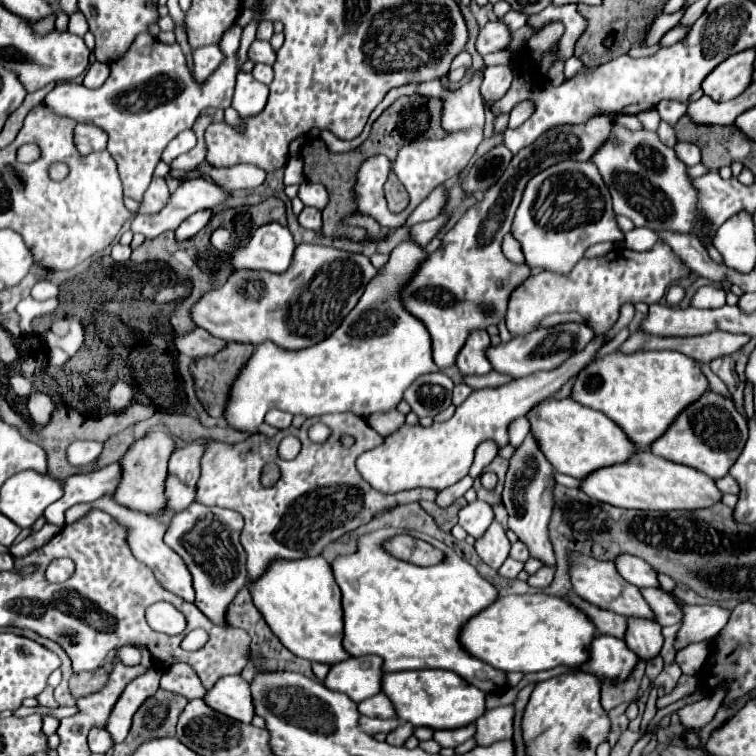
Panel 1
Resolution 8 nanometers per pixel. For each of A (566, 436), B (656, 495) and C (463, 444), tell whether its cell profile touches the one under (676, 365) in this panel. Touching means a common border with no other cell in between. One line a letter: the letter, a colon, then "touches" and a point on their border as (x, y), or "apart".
A: touches (606, 416)
B: touches (642, 449)
C: touches (582, 367)

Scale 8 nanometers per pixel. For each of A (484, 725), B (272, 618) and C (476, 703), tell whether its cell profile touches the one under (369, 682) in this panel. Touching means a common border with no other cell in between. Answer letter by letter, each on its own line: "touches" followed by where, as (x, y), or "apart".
A: apart
B: touches (340, 661)
C: touches (380, 681)

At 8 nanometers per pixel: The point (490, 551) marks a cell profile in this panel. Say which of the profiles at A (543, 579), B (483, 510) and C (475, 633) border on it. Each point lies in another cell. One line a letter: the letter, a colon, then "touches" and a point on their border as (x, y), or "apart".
A: apart
B: touches (486, 529)
C: apart

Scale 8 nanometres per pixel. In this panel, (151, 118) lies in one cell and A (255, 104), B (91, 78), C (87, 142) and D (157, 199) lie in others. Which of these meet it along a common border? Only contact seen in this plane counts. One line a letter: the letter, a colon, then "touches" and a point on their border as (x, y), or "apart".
A: touches (234, 87)
B: touches (104, 81)
C: touches (100, 128)
D: touches (146, 189)

